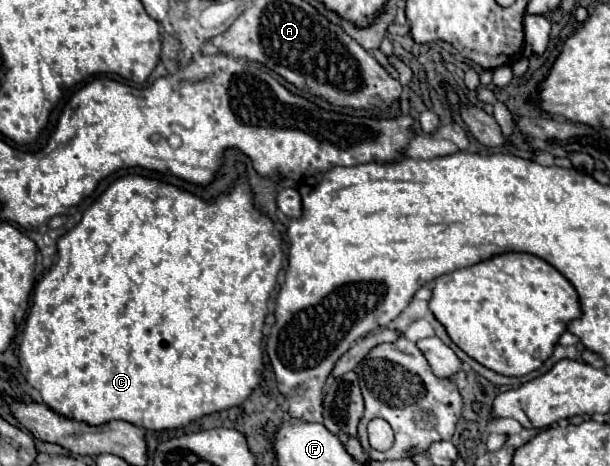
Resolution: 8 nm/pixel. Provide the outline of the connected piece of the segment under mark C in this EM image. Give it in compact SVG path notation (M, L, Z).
M125 176L125 178L119 178L115 180L97 200L95 204L83 214L81 222L69 230L67 234L63 234L59 240L57 240L57 262L53 264L53 268L41 278L41 282L35 286L33 290L33 306L27 314L27 322L25 322L25 328L23 328L23 334L21 334L21 344L19 344L19 364L21 364L21 374L23 378L27 380L29 386L33 386L39 394L41 394L41 400L43 404L47 404L49 408L53 408L53 412L57 412L59 416L65 416L69 420L77 420L77 422L83 422L83 424L93 424L93 426L101 426L101 424L107 424L111 420L125 420L129 424L135 424L139 428L147 428L147 430L173 430L173 428L183 428L187 426L189 422L195 422L207 414L213 414L213 412L221 412L221 410L227 410L227 408L233 408L233 406L239 406L243 404L249 394L253 392L253 388L259 384L259 378L261 378L261 372L263 372L263 354L261 354L261 328L265 324L265 316L267 316L267 300L269 300L269 292L275 288L277 284L277 272L281 270L281 260L283 260L283 252L281 252L281 238L279 234L273 230L273 222L269 218L265 218L263 214L259 214L255 208L253 208L253 198L251 198L251 192L249 192L249 184L245 182L245 178L235 186L235 190L231 194L223 194L219 196L217 200L213 202L203 202L201 198L189 194L189 192L183 192L175 186L169 186L169 184L163 184L163 182L157 182L157 180L151 180L151 178L143 178L143 176Z

